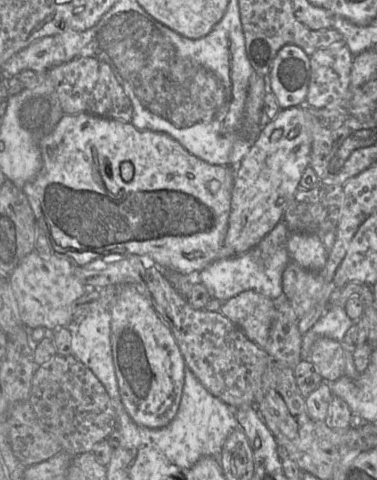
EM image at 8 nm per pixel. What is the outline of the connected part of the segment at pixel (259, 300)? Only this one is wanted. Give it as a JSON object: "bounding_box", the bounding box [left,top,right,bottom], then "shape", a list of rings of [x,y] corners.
{"bounding_box":[220,290,276,347],"shape":[[[245,290],[223,302],[220,312],[240,327],[248,339],[265,347],[276,312],[272,299],[255,290]]]}

